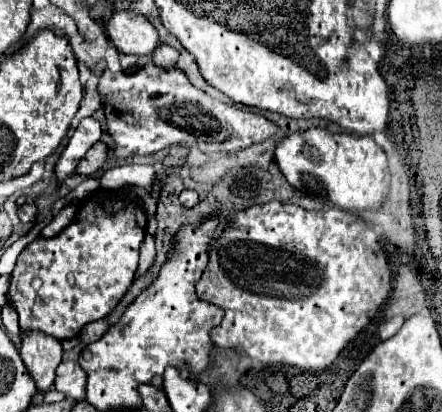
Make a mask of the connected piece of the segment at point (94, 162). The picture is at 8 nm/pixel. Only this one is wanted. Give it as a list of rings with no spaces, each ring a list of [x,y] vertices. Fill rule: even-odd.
[[[96,143],[94,147],[90,147],[90,151],[78,163],[76,173],[78,175],[92,175],[92,173],[96,173],[104,165],[106,153],[108,153],[108,147],[104,143]]]

